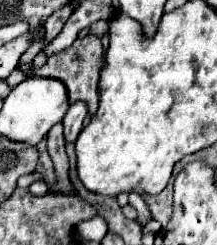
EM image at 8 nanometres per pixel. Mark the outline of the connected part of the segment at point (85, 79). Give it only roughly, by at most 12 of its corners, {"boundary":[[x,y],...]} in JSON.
{"boundary":[[77,38],[69,48],[17,68],[65,84],[69,104],[97,112],[101,40]]}

